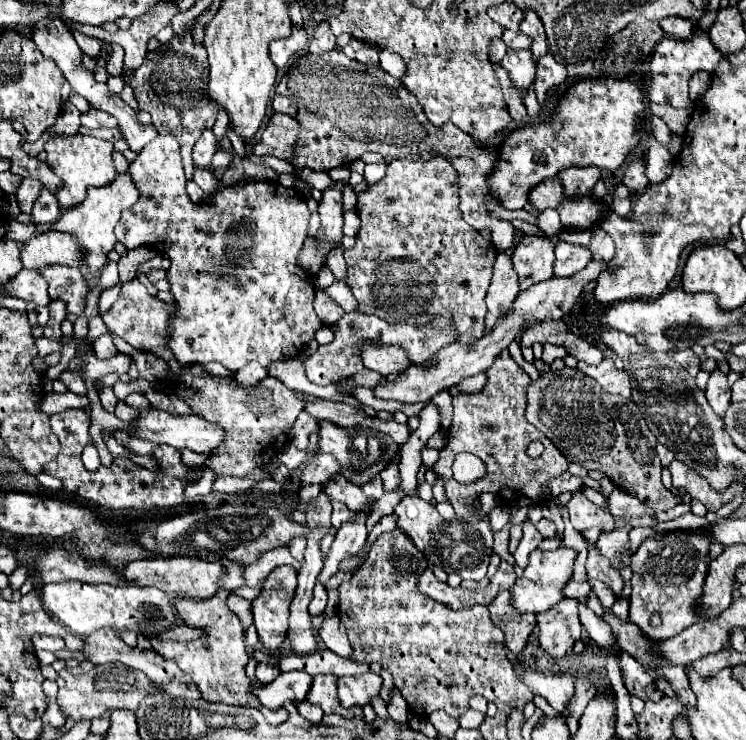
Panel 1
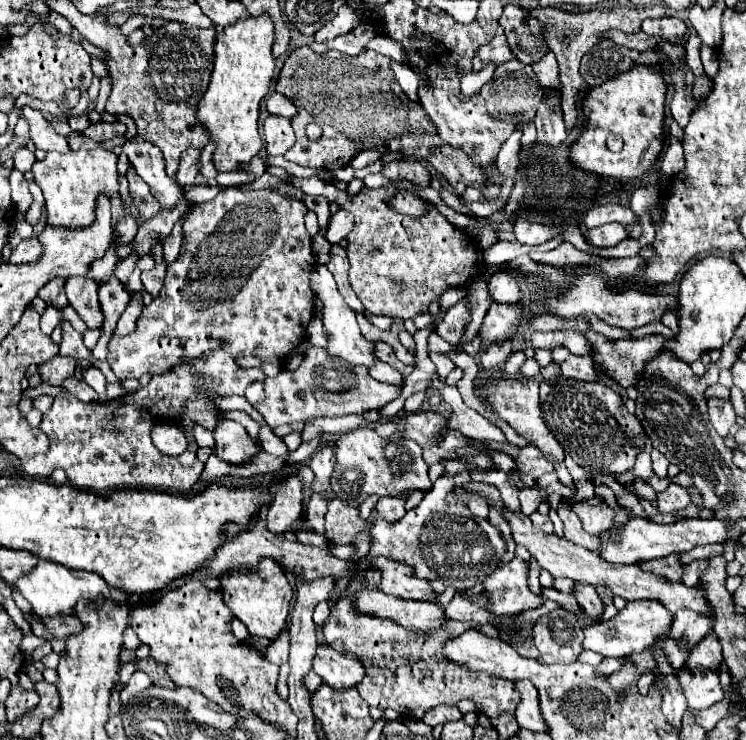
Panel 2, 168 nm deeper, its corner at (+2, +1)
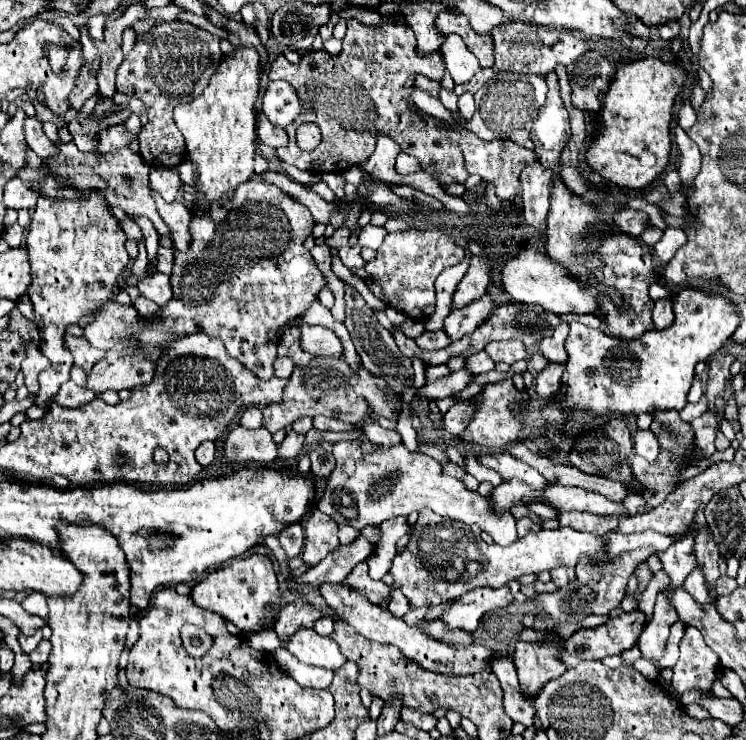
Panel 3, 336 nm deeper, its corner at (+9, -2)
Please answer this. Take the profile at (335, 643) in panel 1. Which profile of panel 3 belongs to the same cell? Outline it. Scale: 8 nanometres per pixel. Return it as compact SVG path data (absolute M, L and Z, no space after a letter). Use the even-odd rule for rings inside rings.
M423 509L409 533L409 543L405 545L403 551L399 551L393 557L389 573L395 579L395 587L403 591L403 595L411 601L413 607L439 605L441 601L457 599L465 591L477 587L507 585L511 579L517 579L525 573L551 571L563 565L575 567L581 555L591 557L591 561L603 563L607 559L617 559L619 555L639 547L653 547L657 553L661 553L669 545L673 545L679 537L681 535L661 535L657 531L629 533L629 535L609 531L605 535L595 535L595 533L581 533L571 527L561 527L557 531L539 529L539 533L531 533L509 547L501 547L497 543L487 545L481 537L475 537L473 531L463 523L443 519L431 509Z

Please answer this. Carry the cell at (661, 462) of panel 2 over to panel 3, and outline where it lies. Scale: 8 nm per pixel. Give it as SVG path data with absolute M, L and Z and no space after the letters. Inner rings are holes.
M637 431L633 437L635 443L635 451L637 455L645 457L649 463L653 463L659 455L659 443L655 441L655 437L651 437L651 431Z

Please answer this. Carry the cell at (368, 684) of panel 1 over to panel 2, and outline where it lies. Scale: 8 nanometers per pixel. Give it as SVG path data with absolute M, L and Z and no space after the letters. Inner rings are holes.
M326 644L318 646L312 668L334 690L354 688L364 676L364 666L358 660L358 656L350 652L332 650Z

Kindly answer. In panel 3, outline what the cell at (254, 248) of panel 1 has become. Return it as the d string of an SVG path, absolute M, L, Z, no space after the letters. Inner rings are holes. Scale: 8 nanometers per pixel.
M245 181L235 189L233 197L221 199L219 205L213 203L211 209L201 217L193 215L189 227L189 251L187 255L175 255L173 263L170 276L173 299L165 307L161 307L159 313L147 319L147 329L135 331L121 339L127 351L125 357L113 357L113 353L107 353L105 359L101 359L93 367L87 379L87 389L101 393L105 389L121 391L151 383L151 379L155 377L157 361L167 345L193 333L205 333L221 339L233 359L243 363L259 379L271 379L279 339L269 339L269 333L281 331L291 319L297 319L307 309L307 305L317 299L319 289L325 285L325 279L321 271L317 271L309 249L305 249L303 245L305 239L311 235L313 225L315 219L305 205L291 199L275 185L263 181Z

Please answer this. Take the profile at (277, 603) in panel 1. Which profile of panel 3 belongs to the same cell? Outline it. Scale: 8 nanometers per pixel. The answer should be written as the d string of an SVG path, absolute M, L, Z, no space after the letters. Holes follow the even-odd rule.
M251 555L247 559L233 559L227 567L217 569L209 573L201 583L193 587L193 601L209 609L213 613L219 613L223 619L231 621L241 631L263 631L269 629L275 623L277 617L277 605L281 599L279 581L273 569L271 559L263 555Z

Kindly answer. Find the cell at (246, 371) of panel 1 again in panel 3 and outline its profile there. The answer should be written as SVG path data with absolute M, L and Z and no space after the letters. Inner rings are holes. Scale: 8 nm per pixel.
M251 405L243 411L239 423L245 427L245 429L259 429L261 427L261 409L257 405Z

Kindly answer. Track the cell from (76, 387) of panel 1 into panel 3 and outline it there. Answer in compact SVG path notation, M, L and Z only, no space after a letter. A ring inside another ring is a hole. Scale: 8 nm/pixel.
M35 347L27 349L27 359L23 359L21 371L25 375L25 387L29 389L29 393L39 391L39 373L47 367L47 363L49 361Z

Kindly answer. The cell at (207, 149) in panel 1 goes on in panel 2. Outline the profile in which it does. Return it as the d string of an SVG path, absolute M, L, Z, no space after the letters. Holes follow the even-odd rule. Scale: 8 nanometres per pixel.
M190 148L190 150L184 150L182 152L182 158L180 158L180 166L178 166L178 172L176 172L176 182L186 188L186 186L192 186L196 176L198 176L198 168L196 168L196 160L200 156L200 150L198 148Z

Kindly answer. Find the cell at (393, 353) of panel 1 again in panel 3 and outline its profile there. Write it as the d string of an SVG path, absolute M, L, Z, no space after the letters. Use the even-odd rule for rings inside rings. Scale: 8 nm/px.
M301 327L301 347L315 357L343 357L339 337L327 327Z

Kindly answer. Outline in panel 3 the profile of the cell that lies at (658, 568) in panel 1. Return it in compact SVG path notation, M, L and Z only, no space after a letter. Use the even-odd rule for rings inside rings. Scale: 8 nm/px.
M635 609L631 613L611 617L605 625L579 629L565 641L563 661L569 667L575 667L577 661L583 659L603 659L607 655L619 655L625 649L635 647L645 623L645 615Z

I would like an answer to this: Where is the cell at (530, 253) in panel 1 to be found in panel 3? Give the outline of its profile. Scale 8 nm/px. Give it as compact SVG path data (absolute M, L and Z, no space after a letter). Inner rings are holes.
M487 291L481 299L473 301L471 305L451 311L443 323L443 329L451 339L461 339L463 335L471 333L477 325L481 325L493 309L495 309L495 297Z

